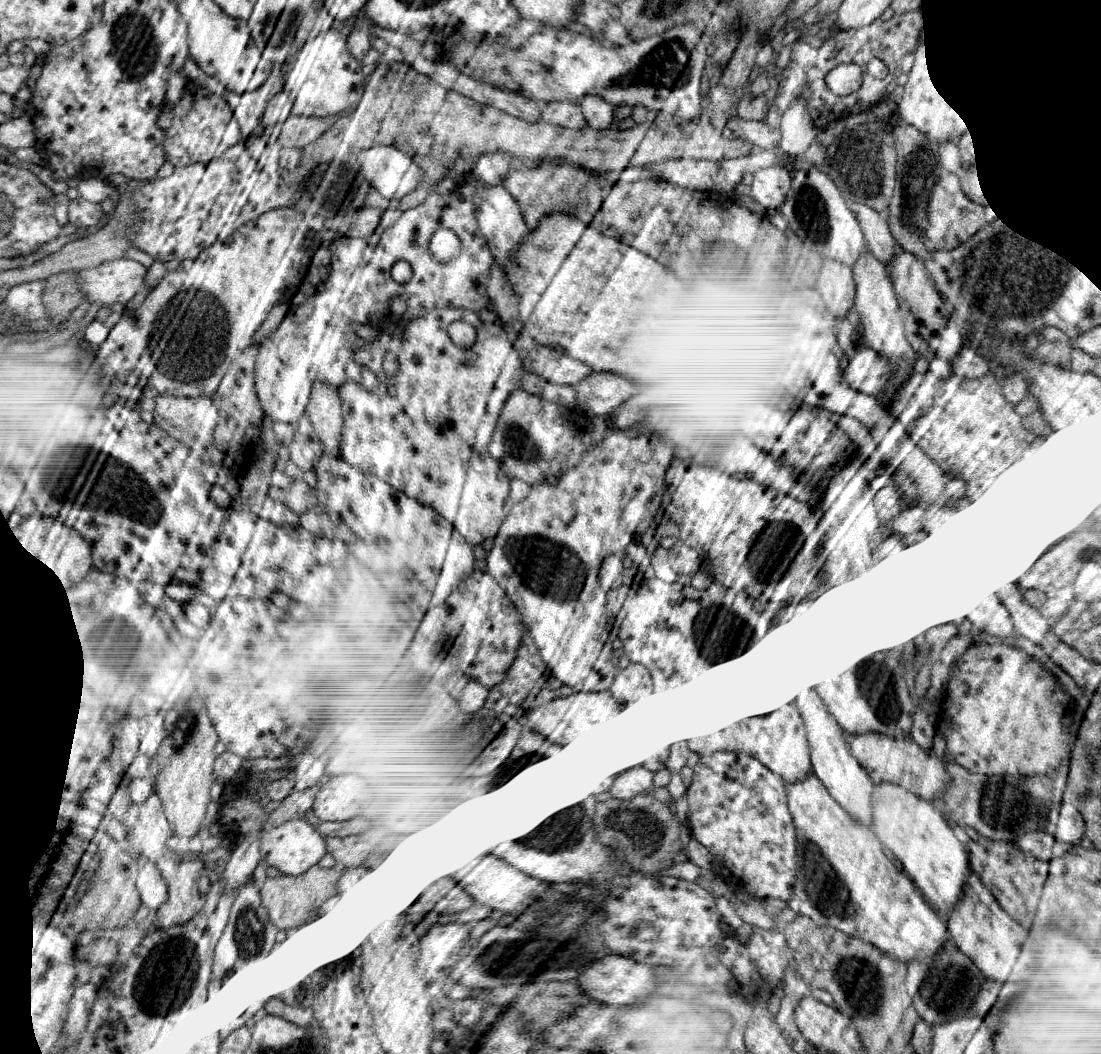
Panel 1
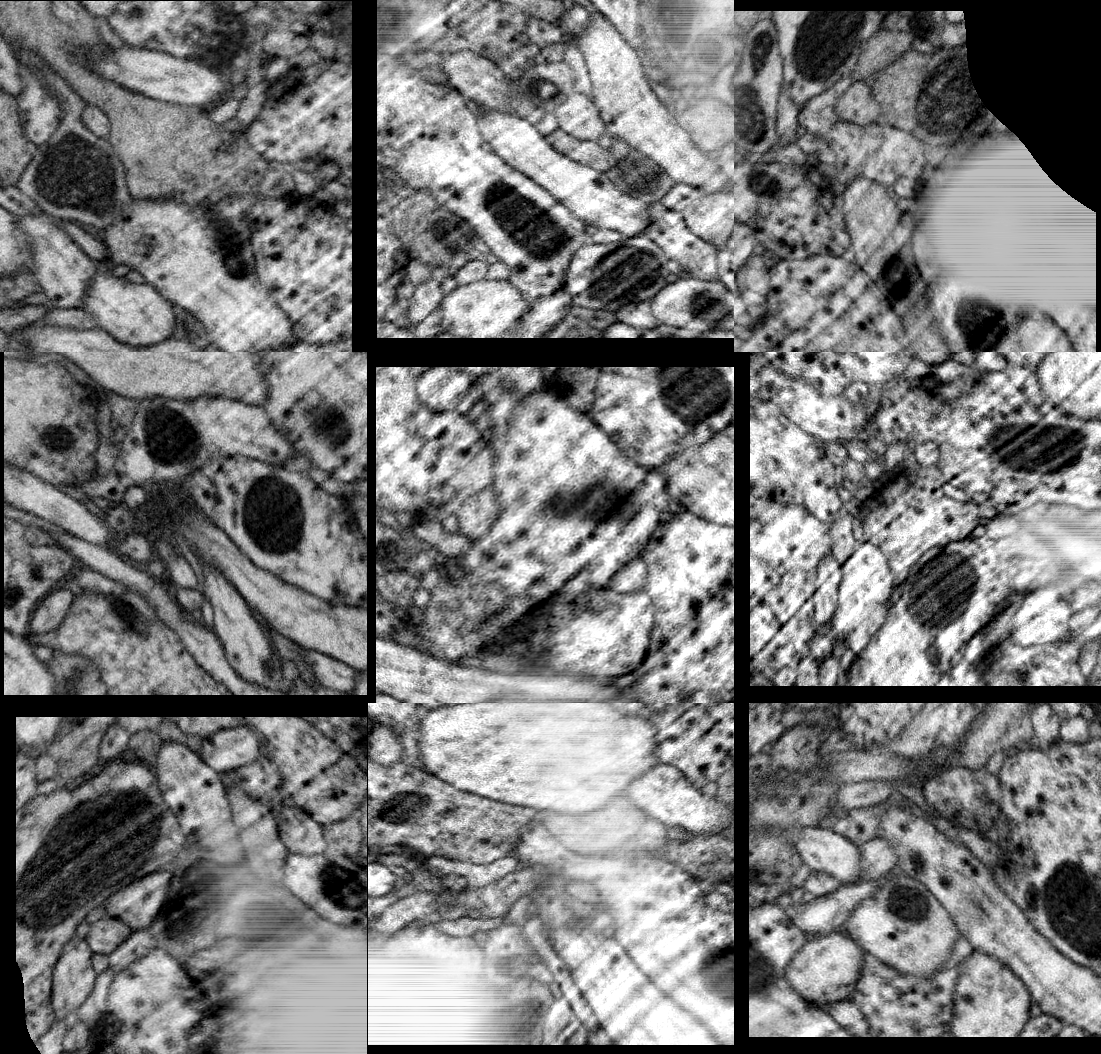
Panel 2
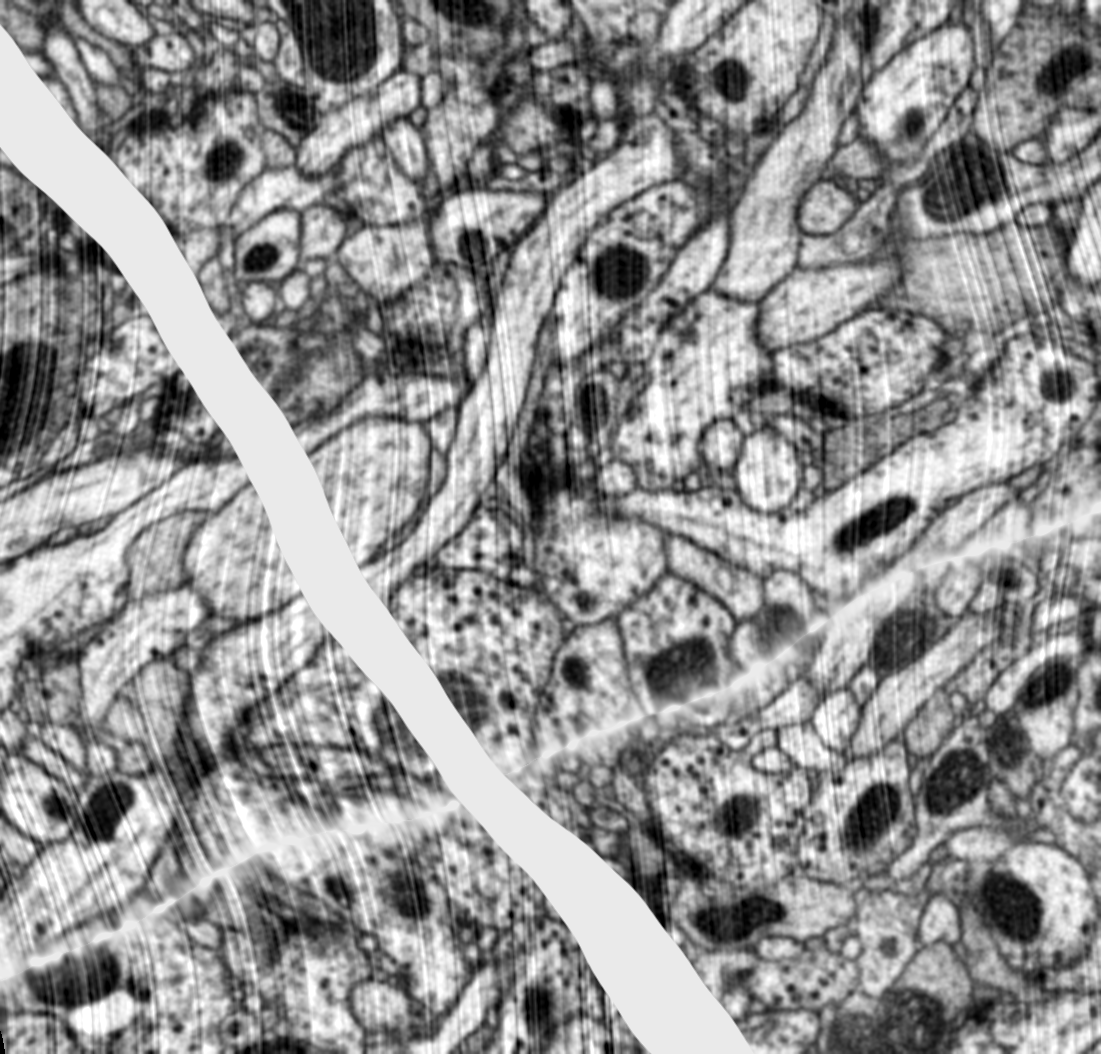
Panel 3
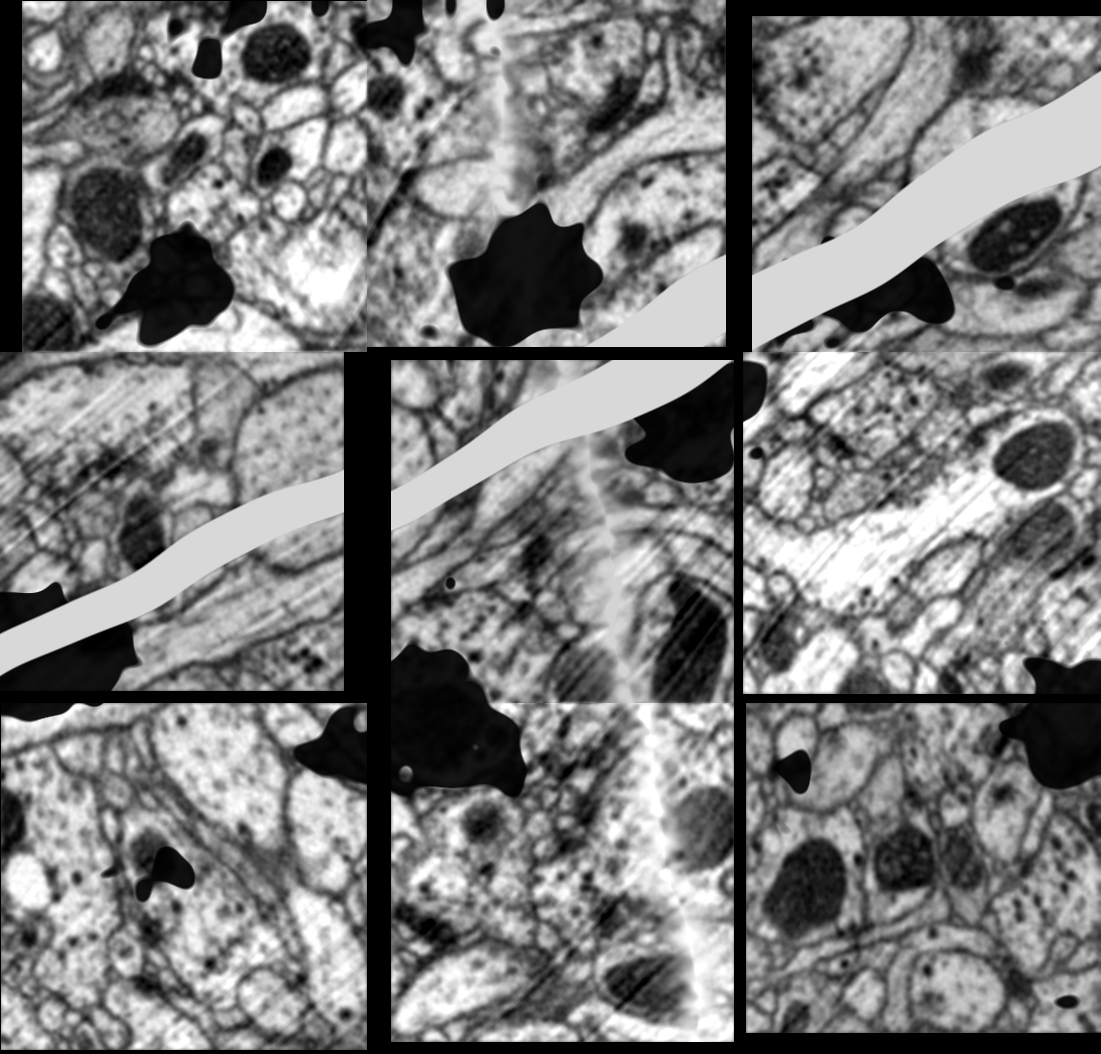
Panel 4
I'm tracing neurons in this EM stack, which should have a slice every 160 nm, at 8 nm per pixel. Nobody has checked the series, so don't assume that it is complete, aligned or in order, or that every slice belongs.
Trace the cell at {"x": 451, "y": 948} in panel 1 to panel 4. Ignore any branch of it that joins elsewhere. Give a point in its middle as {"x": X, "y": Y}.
{"x": 899, "y": 672}

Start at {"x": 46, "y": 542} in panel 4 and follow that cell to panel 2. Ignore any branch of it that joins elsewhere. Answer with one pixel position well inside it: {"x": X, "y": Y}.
{"x": 877, "y": 856}

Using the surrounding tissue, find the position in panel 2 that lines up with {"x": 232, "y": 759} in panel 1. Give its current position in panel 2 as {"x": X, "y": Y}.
{"x": 836, "y": 250}

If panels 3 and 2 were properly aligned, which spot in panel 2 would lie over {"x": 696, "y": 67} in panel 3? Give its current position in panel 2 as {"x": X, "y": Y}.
{"x": 58, "y": 473}

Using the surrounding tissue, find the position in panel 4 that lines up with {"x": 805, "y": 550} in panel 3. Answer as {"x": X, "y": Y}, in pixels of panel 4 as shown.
{"x": 799, "y": 566}

